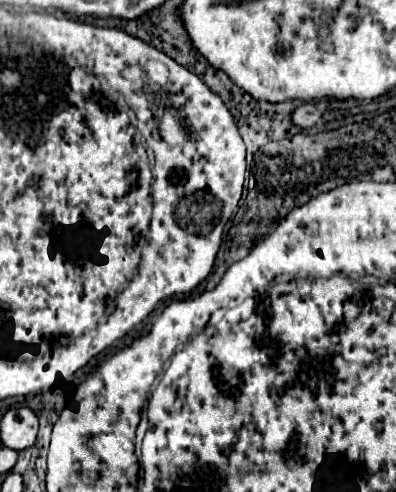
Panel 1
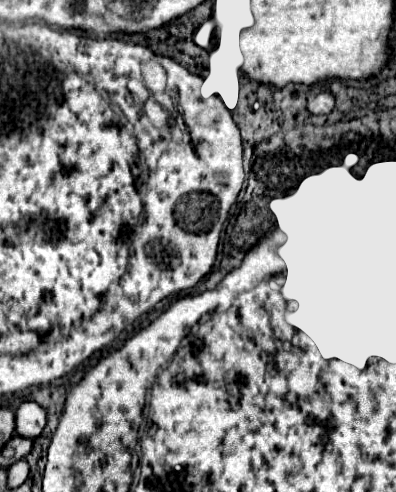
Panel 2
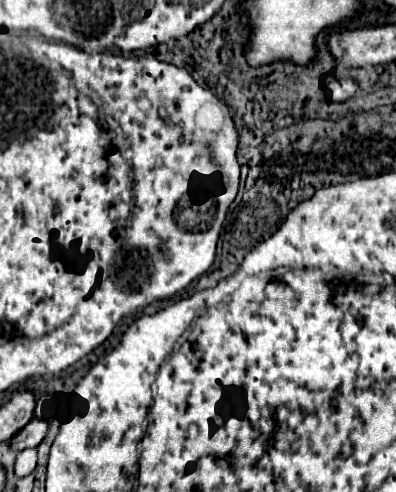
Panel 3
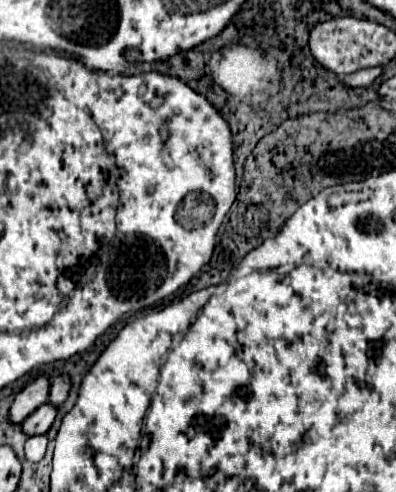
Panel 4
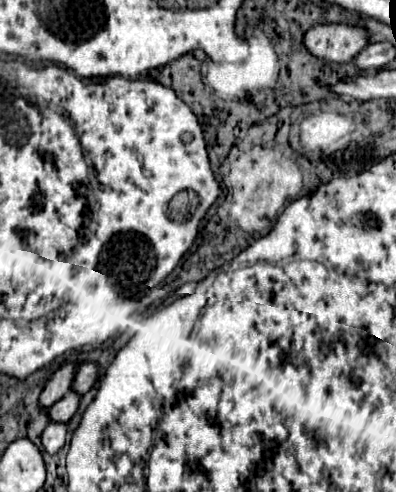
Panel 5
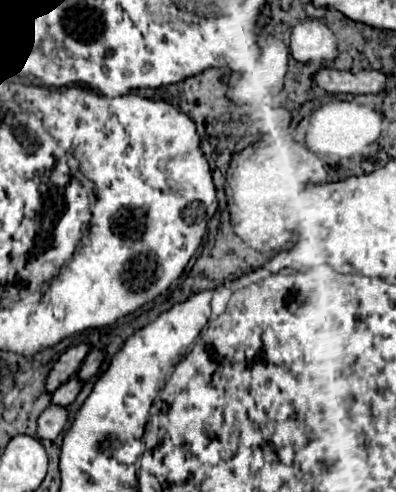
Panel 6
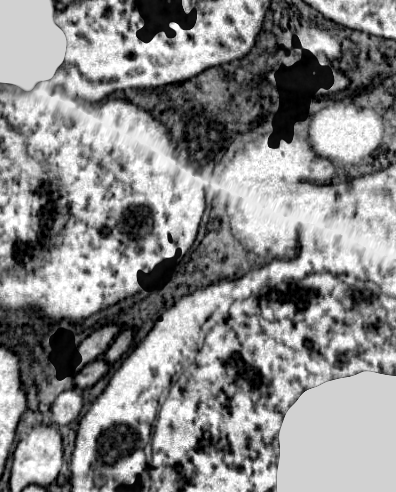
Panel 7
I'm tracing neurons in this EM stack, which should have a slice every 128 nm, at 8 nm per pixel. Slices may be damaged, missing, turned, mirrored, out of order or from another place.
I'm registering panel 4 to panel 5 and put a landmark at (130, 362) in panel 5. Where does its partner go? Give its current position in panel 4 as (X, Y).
(117, 358)

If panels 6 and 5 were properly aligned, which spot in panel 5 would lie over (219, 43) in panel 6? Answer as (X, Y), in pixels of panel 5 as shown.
(204, 35)

